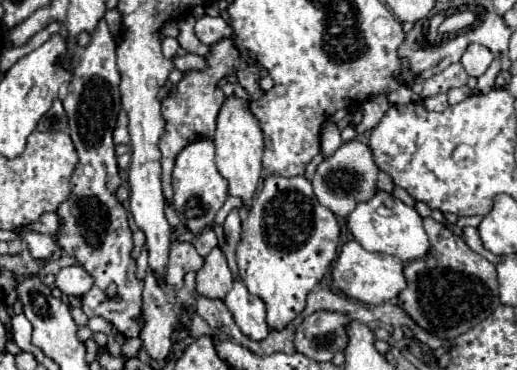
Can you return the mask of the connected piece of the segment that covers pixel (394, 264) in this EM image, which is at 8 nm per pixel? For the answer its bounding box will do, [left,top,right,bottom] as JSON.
[331,241,407,305]

